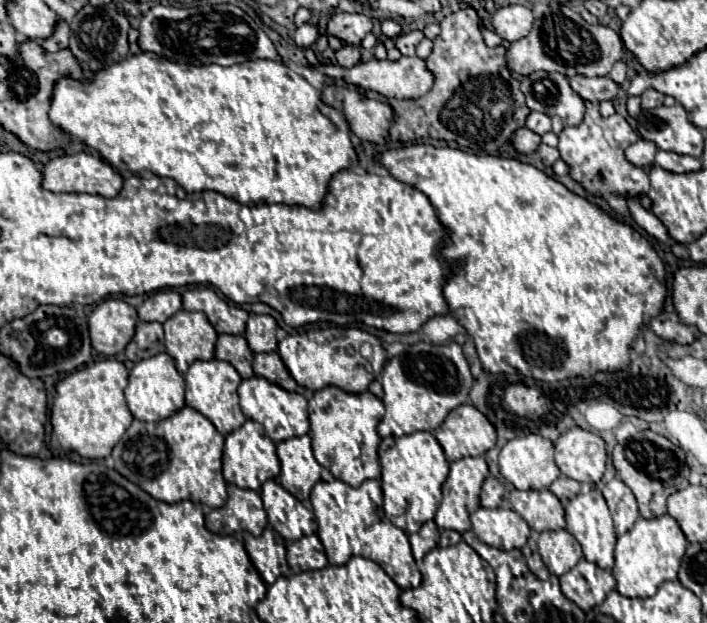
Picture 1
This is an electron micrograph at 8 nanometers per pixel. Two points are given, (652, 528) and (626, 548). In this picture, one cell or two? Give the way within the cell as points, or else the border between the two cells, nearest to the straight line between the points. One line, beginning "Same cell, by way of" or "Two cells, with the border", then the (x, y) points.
Same cell, by way of (637, 532)

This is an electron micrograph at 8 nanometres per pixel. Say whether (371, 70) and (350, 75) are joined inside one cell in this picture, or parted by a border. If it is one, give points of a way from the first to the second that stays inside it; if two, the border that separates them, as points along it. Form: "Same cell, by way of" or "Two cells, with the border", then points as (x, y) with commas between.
Same cell, by way of (360, 75)

